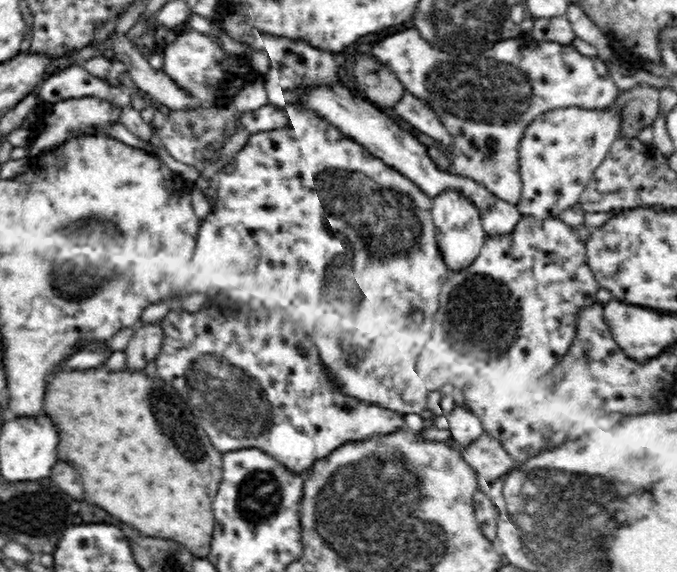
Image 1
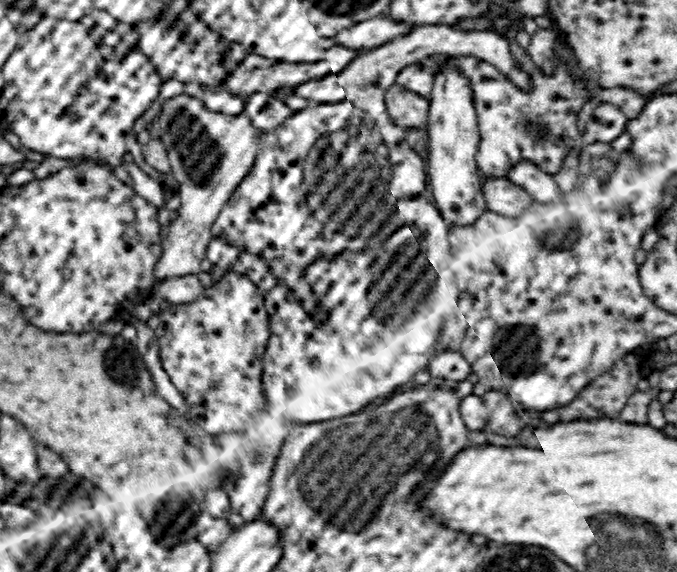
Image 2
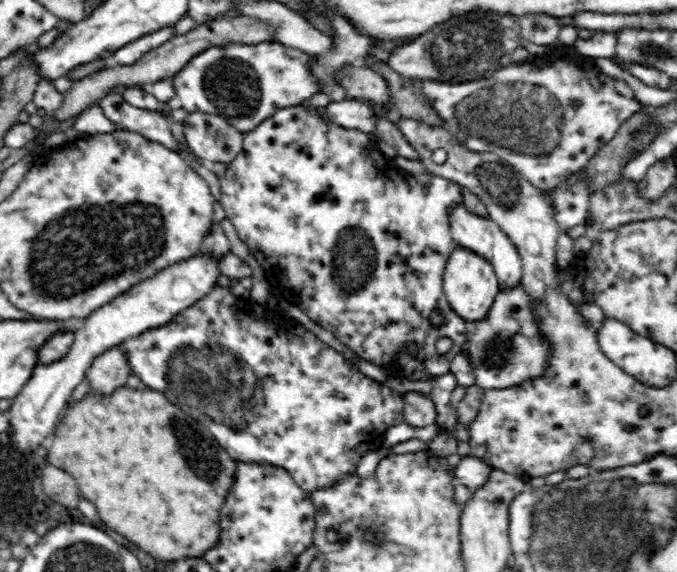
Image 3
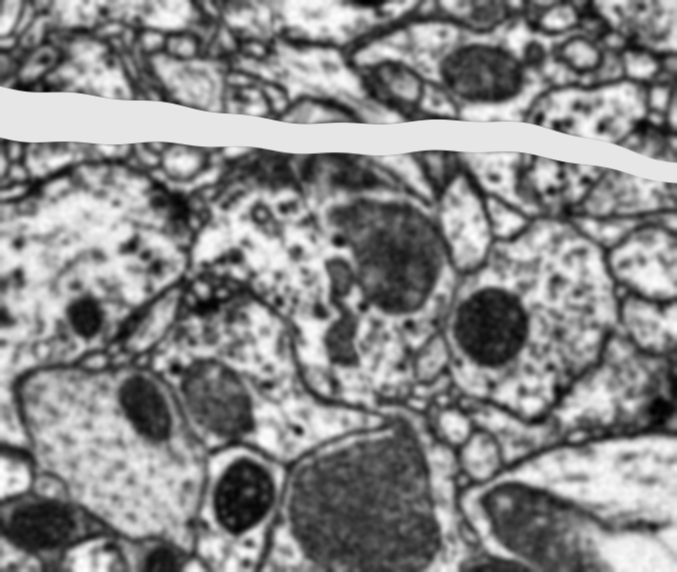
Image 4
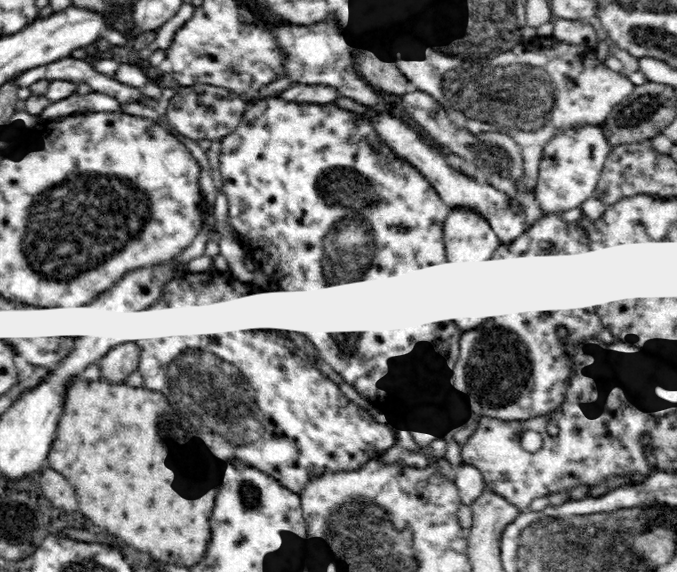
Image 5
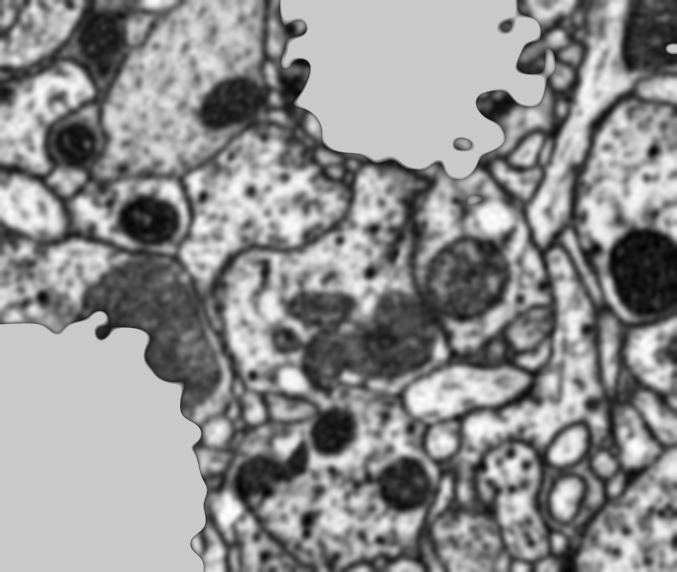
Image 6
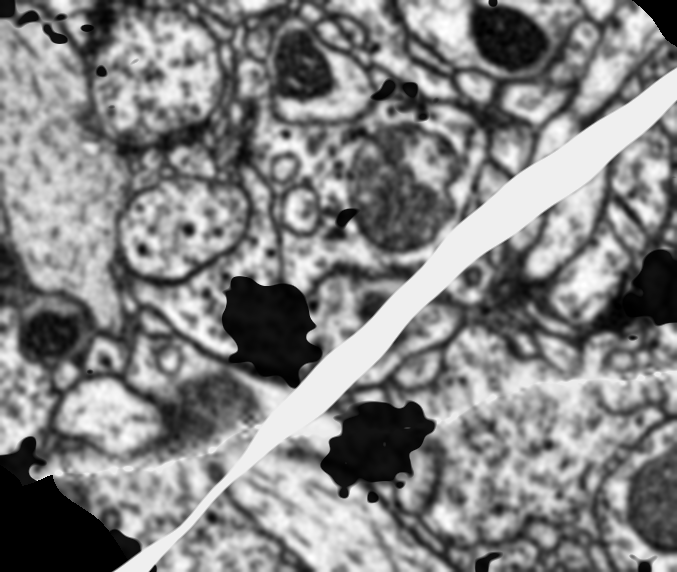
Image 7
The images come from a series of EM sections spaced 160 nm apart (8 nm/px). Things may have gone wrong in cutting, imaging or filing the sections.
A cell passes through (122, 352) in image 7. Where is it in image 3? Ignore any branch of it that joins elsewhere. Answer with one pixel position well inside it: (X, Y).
(268, 520)

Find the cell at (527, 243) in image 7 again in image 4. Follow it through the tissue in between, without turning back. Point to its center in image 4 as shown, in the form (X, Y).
(402, 83)

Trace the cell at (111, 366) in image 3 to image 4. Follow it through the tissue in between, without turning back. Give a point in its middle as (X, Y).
(153, 327)

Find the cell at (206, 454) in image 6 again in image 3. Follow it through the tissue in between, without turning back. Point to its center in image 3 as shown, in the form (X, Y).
(486, 551)

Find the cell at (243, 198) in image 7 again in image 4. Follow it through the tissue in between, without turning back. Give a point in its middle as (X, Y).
(235, 372)

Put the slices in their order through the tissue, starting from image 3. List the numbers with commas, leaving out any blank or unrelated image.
3, 5, 1, 4, 6, 2, 7

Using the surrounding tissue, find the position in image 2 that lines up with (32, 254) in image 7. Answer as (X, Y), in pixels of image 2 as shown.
(105, 461)

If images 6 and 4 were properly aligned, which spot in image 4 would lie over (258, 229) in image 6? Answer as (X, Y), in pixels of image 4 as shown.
(263, 364)

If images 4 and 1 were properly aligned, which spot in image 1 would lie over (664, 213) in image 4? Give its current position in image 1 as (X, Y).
(654, 205)

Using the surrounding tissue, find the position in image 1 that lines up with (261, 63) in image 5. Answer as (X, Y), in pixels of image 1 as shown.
(261, 87)

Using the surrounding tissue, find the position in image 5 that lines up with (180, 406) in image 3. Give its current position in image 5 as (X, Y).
(181, 419)

